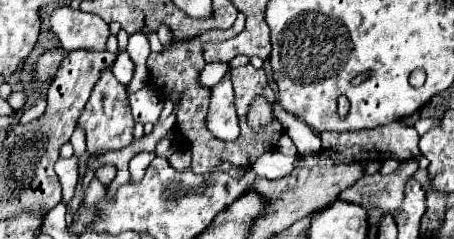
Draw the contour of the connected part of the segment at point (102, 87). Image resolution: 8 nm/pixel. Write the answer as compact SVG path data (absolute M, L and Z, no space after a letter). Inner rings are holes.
M103 69L99 81L95 83L91 97L81 111L77 125L85 131L87 137L87 153L107 153L107 151L117 151L133 143L133 125L135 119L131 115L131 107L127 101L127 91L125 85L115 79L111 69Z

